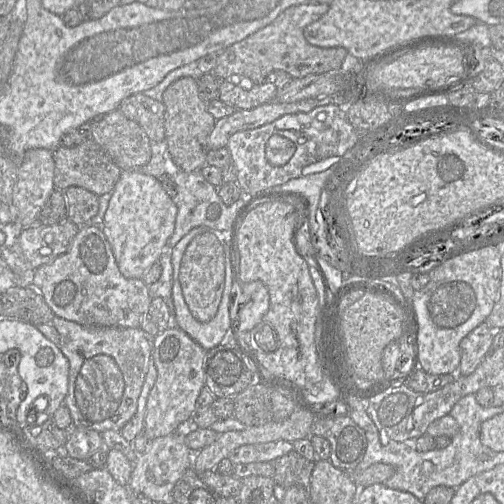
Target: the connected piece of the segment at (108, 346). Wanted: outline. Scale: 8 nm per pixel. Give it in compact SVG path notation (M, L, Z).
M56 315L52 319L52 324L57 329L62 339L59 349L69 361L68 392L64 399L64 405L66 405L70 411L70 415L73 420L73 427L92 429L100 433L106 430L121 431L123 426L135 415L137 411L137 401L152 358L152 338L149 337L141 328L88 327L63 319Z

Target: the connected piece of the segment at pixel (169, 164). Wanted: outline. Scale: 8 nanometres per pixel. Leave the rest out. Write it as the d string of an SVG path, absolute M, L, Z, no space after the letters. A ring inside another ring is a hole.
M151 142L151 159L150 161L137 169L126 171L138 171L146 175L150 175L159 180L163 189L173 199L176 195L176 189L172 184L168 184L165 179L185 173L172 160L170 153L166 154L164 142Z

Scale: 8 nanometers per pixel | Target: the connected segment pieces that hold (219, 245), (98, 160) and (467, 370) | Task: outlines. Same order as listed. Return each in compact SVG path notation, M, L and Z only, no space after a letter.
M206 226L193 228L187 235L197 235L192 239L182 258L179 281L182 294L192 316L201 323L212 320L216 315L224 287L231 287L231 254L233 248L232 234L229 231L219 231Z
M91 138L74 147L59 147L53 151L55 162L55 189L66 190L71 186L84 188L97 196L111 193L122 170L115 165L108 154Z
M486 322L478 325L460 342L460 364L458 375L469 375L491 351L495 330Z

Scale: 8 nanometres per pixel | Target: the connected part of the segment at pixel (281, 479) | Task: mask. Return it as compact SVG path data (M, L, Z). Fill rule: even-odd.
M294 450L275 460L274 481L288 489L292 486L302 486L309 489L315 462L299 455Z

